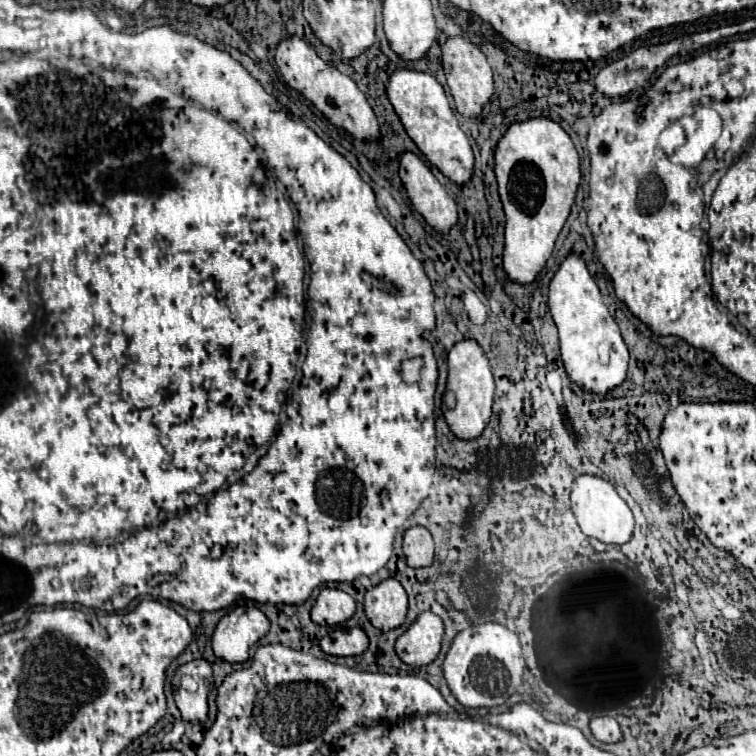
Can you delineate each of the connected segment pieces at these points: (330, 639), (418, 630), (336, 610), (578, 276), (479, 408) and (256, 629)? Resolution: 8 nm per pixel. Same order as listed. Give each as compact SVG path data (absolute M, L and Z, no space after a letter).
M344 627L330 631L322 641L320 647L328 655L338 657L356 657L368 649L368 635L360 627Z
M426 611L410 625L410 629L402 637L398 637L396 653L408 665L418 667L428 665L438 657L442 637L444 637L442 619L436 613Z
M322 589L314 607L312 621L318 625L336 625L350 619L356 611L356 601L340 589Z
M568 255L556 271L550 283L548 309L558 327L560 355L568 377L588 393L608 393L620 387L628 371L628 349L616 321L602 303L598 285L578 255Z
M460 341L456 343L448 353L448 381L446 389L454 393L456 407L444 409L444 419L450 427L450 431L458 439L476 439L482 435L484 427L490 421L492 415L492 403L494 403L494 379L490 363L482 351L482 347L476 341Z
M234 607L216 625L212 635L214 655L228 663L244 663L250 647L270 629L268 617L258 607Z

